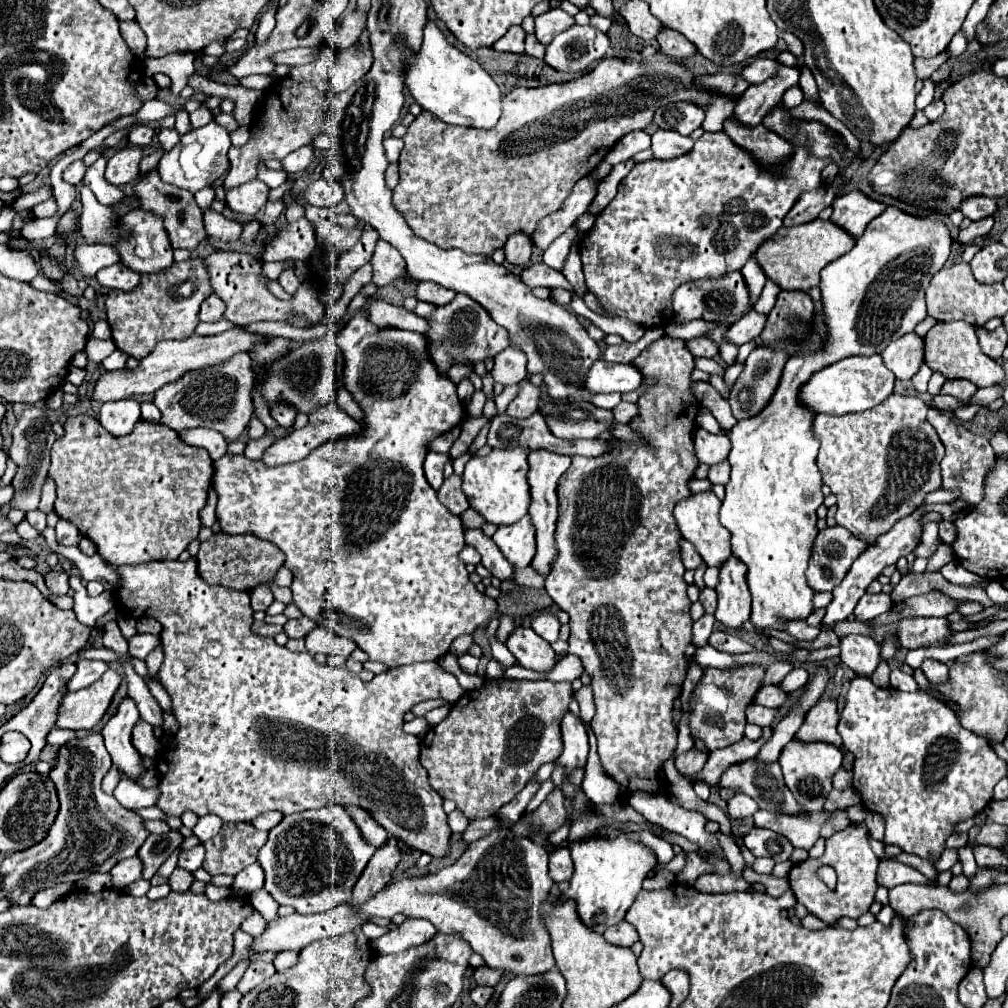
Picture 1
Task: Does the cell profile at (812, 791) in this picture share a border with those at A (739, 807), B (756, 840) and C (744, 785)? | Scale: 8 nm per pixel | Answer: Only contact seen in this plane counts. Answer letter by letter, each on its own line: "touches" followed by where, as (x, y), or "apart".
A: apart
B: apart
C: touches (790, 790)

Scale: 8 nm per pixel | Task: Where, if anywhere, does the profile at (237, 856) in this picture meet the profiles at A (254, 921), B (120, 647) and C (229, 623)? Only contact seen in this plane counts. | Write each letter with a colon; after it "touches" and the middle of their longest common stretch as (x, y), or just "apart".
A: apart
B: apart
C: touches (238, 822)

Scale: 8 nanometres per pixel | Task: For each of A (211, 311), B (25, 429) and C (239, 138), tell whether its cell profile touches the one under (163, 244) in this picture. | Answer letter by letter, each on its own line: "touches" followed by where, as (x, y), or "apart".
A: apart
B: apart
C: apart

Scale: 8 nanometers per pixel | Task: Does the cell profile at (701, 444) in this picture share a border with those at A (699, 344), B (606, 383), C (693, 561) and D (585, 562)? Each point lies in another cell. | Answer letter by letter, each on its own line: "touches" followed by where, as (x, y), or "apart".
A: apart
B: apart
C: apart
D: touches (694, 446)

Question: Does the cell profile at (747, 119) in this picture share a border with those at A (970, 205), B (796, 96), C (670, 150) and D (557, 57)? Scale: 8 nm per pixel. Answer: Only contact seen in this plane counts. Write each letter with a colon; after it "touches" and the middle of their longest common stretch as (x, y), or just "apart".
A: apart
B: touches (786, 90)
C: apart
D: apart

